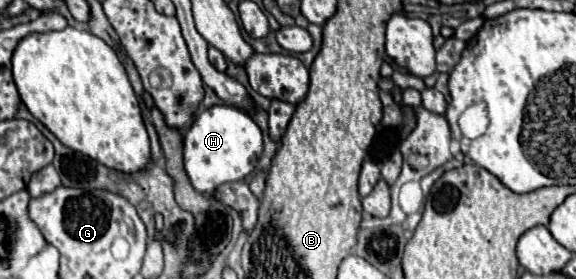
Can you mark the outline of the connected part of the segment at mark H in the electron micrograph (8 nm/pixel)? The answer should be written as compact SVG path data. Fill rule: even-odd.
M230 105L204 109L184 135L184 167L192 187L210 195L218 185L246 179L262 153L262 131L244 111Z

